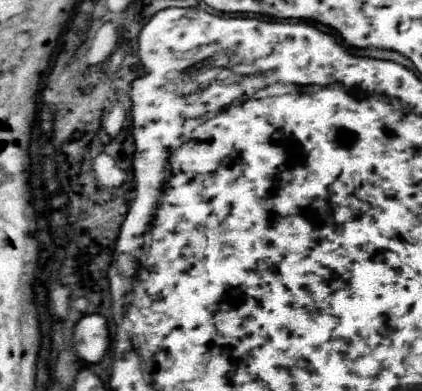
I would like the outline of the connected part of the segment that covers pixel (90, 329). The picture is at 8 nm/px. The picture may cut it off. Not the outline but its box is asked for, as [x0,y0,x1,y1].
[73,314,110,362]

